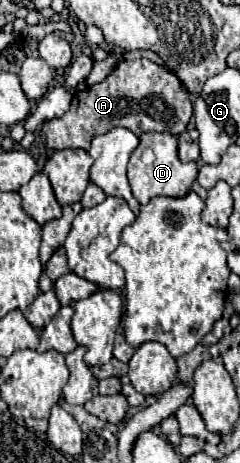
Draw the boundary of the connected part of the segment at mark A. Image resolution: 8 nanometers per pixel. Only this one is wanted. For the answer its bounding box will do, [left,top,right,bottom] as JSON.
[42,59,192,149]

